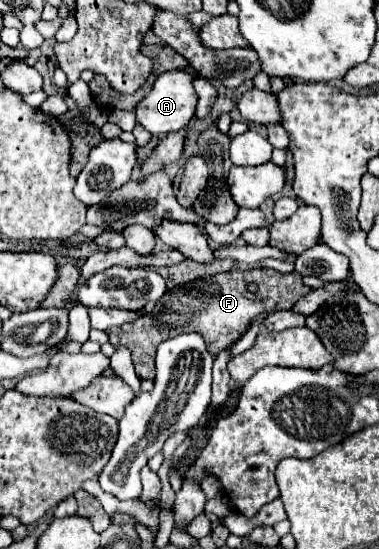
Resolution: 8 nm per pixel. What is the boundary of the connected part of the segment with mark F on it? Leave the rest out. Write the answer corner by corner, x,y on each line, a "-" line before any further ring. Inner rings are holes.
254,269
254,271
228,271
220,275
210,275
202,277
200,285
198,281
174,287
162,297
152,311
142,315
134,323
124,323
122,327
110,327
106,329
106,335
110,343
118,347
126,347
132,353
132,361
136,367
136,375
140,379
150,379
154,381
154,357
156,357
156,347
180,333
200,333
206,341
206,347
212,355
218,355
218,351
230,347
246,327
254,321
258,313
270,311
276,305
280,309
290,309
296,299
304,297
310,289
302,283
300,273
278,273
274,269
-
256,283
258,291
250,293
248,285

